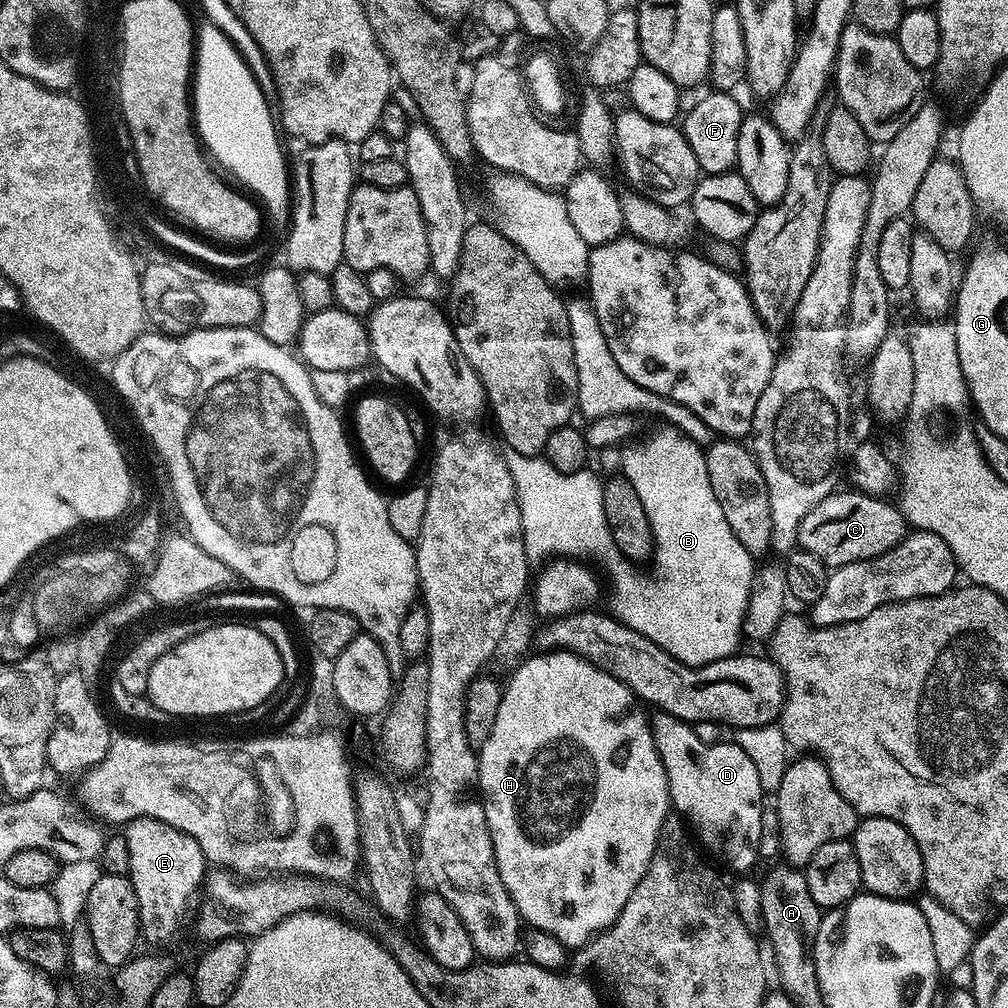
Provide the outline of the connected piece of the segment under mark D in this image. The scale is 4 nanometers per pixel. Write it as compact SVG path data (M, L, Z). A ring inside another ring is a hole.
M662 711L655 715L650 720L652 737L666 770L671 807L693 829L696 827L704 832L699 843L705 849L708 847L718 859L725 860L734 871L740 872L736 874L747 873L744 871L756 864L756 847L764 832L766 793L759 785L754 762L735 742L707 744L685 720Z

